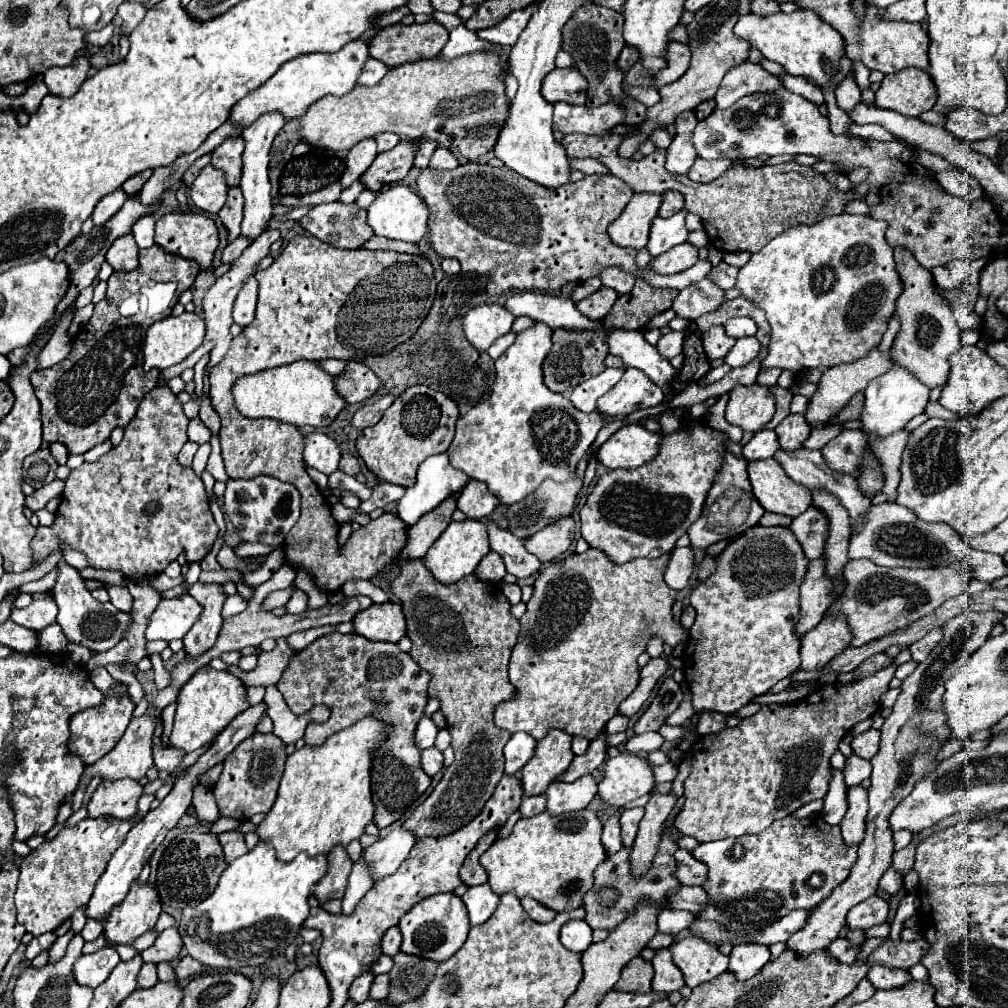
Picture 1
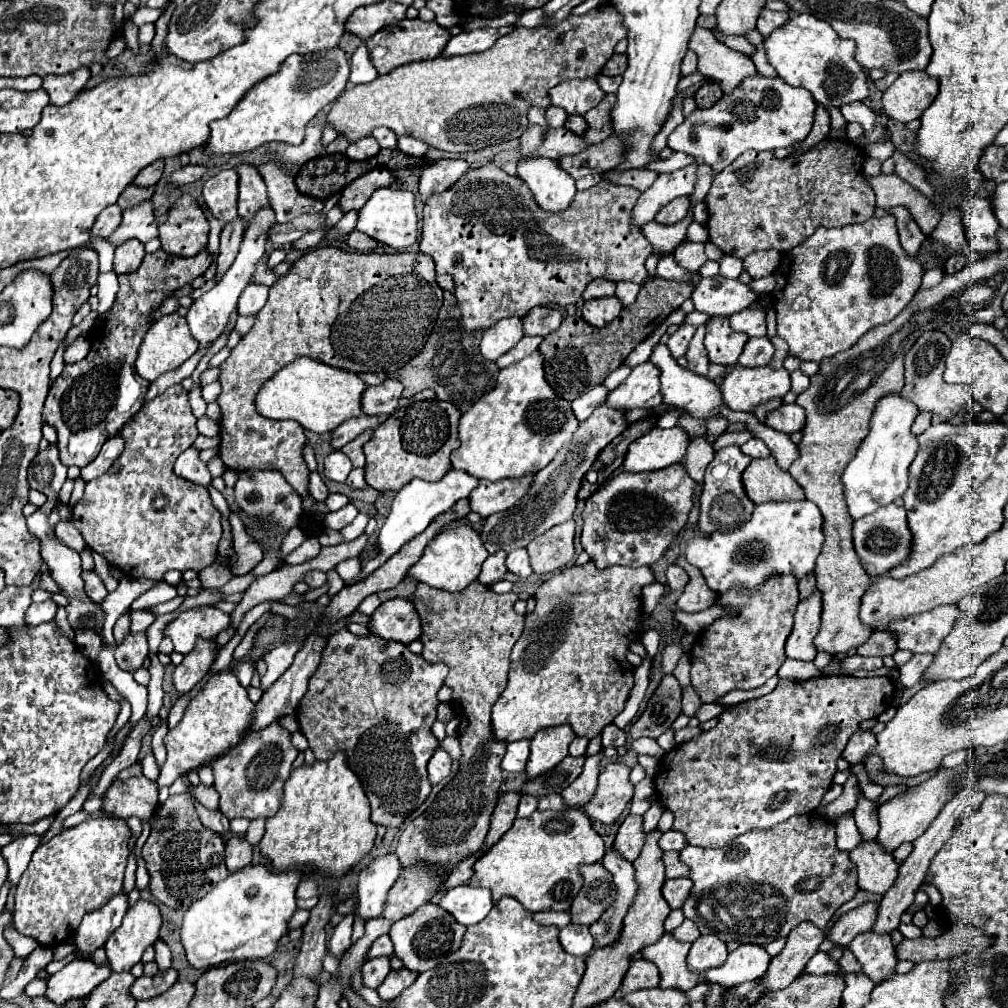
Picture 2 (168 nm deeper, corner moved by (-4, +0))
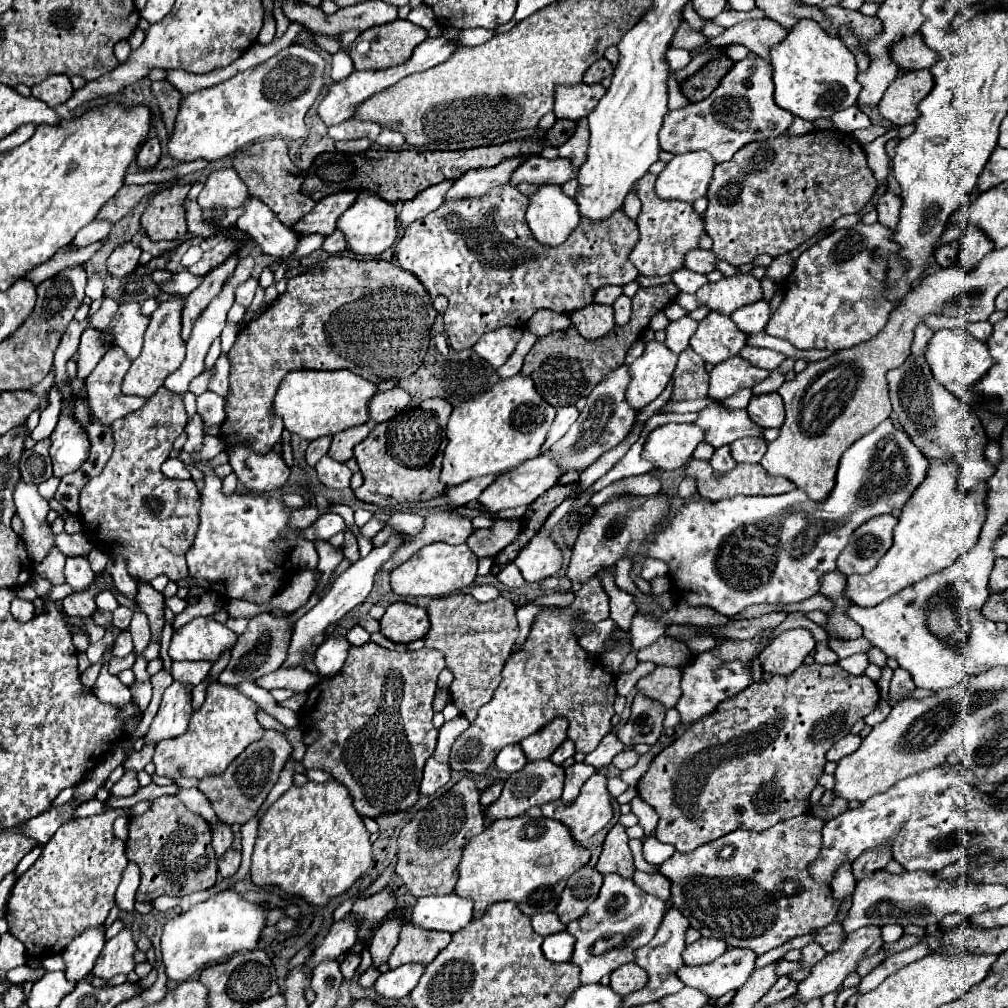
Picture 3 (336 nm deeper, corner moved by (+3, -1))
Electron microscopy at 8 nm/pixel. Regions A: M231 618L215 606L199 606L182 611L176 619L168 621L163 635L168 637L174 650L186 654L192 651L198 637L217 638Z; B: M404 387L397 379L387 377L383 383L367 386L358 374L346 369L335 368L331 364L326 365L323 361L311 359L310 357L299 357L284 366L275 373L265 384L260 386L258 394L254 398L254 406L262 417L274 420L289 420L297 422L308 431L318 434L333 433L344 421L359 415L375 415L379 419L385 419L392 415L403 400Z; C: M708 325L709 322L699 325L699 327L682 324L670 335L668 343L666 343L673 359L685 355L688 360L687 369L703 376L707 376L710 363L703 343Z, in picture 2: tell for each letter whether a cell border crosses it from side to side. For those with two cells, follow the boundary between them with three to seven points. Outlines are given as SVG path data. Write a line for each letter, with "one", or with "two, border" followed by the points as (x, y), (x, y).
A: one
B: two, border (366, 385), (360, 395), (360, 408), (363, 413)
C: two, border (697, 327), (687, 346), (686, 355)

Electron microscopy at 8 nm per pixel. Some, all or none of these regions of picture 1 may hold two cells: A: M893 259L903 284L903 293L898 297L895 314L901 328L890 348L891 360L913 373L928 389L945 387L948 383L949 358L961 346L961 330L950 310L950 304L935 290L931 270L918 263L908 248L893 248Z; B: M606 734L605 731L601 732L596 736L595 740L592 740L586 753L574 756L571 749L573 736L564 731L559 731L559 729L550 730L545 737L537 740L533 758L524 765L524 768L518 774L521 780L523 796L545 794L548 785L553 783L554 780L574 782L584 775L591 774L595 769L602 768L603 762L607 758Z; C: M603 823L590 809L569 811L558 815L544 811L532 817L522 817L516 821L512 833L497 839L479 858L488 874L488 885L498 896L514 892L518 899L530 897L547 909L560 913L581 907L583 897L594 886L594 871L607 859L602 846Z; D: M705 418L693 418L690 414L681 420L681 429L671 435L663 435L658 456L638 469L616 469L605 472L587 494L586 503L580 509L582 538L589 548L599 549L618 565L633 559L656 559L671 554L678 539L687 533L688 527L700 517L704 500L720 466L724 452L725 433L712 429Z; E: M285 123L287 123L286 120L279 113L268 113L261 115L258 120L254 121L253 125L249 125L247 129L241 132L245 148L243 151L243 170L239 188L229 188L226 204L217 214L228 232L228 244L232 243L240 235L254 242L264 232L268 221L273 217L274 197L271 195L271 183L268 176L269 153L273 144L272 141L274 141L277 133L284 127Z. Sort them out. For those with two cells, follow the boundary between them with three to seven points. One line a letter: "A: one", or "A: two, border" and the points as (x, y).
A: one
B: two, border (574, 756), (567, 768), (554, 779)
C: one
D: one
E: two, border (239, 188), (243, 196), (240, 234)

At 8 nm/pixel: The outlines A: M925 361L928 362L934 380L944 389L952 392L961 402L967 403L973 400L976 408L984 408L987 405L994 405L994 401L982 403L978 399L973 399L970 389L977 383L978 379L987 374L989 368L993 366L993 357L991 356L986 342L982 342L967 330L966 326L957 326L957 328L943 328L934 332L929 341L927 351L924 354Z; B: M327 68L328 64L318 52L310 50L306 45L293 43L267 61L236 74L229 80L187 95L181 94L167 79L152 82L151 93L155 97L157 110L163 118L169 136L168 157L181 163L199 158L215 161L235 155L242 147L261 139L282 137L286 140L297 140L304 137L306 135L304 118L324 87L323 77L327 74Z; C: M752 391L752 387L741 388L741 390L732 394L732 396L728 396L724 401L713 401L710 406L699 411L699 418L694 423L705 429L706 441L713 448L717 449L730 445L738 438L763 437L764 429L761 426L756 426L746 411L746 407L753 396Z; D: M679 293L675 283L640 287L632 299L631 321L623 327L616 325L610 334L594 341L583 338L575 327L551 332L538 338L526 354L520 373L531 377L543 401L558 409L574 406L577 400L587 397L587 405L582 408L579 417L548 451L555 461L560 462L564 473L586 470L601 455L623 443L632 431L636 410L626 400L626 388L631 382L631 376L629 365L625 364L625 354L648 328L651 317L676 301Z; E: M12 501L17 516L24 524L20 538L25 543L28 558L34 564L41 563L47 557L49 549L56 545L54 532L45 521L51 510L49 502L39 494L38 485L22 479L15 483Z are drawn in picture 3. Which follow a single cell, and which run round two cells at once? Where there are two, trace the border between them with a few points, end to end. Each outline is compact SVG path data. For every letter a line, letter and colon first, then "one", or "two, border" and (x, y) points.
A: one
B: two, border (183, 95), (180, 98), (170, 137)
C: two, border (720, 401), (719, 403), (726, 408), (743, 408), (745, 410)
D: two, border (624, 363), (608, 371), (588, 393), (588, 397)
E: one

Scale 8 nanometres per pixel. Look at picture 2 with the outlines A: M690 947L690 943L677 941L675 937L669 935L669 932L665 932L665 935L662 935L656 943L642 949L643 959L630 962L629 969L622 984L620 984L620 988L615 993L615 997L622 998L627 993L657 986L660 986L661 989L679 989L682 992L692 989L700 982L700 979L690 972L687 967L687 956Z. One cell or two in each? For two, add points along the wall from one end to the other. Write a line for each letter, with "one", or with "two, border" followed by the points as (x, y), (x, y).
A: two, border (643, 959), (649, 960), (657, 968), (659, 985)

